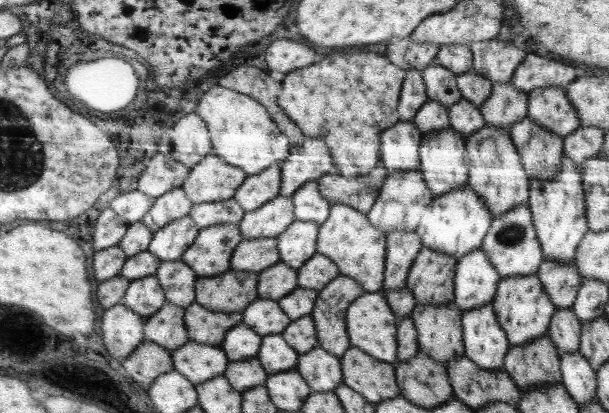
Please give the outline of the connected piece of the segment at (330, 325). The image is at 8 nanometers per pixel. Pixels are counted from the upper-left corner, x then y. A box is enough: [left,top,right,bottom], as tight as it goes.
[310,274,365,357]

